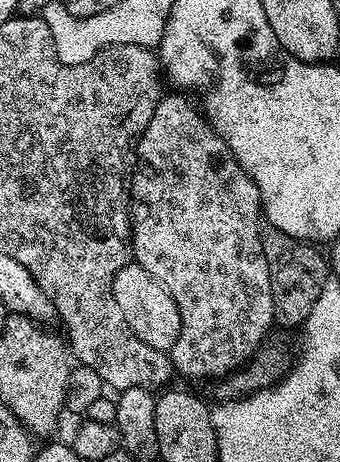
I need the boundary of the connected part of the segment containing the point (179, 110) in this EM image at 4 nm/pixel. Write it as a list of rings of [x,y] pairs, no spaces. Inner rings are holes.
[[[165,93],[161,97],[158,108],[154,108],[154,116],[150,116],[148,126],[141,129],[139,139],[134,146],[135,157],[137,154],[156,173],[160,186],[154,187],[153,190],[148,186],[140,186],[137,190],[135,187],[135,197],[136,194],[140,197],[141,204],[137,208],[135,205],[134,217],[131,219],[132,236],[130,246],[134,253],[135,262],[142,268],[146,268],[146,272],[150,272],[150,276],[154,276],[154,280],[161,282],[170,292],[170,296],[174,296],[174,304],[178,304],[180,331],[178,332],[178,340],[174,340],[170,351],[173,371],[177,375],[185,374],[188,378],[212,378],[211,380],[219,380],[227,378],[229,374],[233,374],[234,371],[245,365],[248,359],[259,350],[261,342],[269,337],[271,330],[268,329],[273,329],[274,326],[272,293],[270,292],[270,268],[266,264],[266,256],[262,252],[262,240],[260,239],[260,231],[262,229],[260,193],[252,177],[240,167],[238,160],[230,152],[226,140],[222,140],[219,132],[208,123],[201,107],[187,93],[172,93],[176,94]]]

